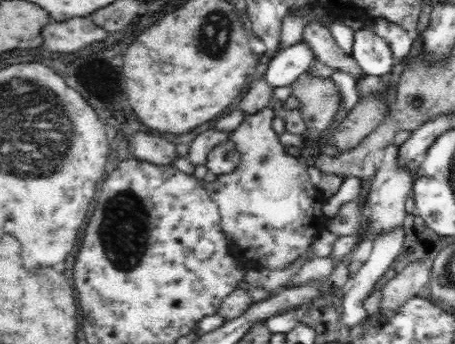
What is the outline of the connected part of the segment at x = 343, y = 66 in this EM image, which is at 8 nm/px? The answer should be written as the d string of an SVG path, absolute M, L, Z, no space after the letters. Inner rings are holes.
M316 22L310 24L304 28L303 39L310 44L315 57L334 71L347 73L354 79L355 83L366 76L355 59L342 51L333 38L332 32L326 26L316 24Z

